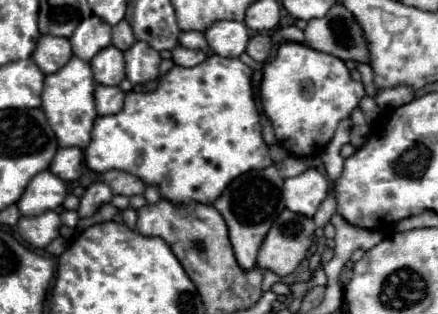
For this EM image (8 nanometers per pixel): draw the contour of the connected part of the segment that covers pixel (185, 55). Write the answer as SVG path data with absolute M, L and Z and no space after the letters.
M182 45L174 47L172 49L172 61L176 65L182 65L182 67L194 67L198 63L202 63L208 55L204 51L192 51L192 49L184 49Z

